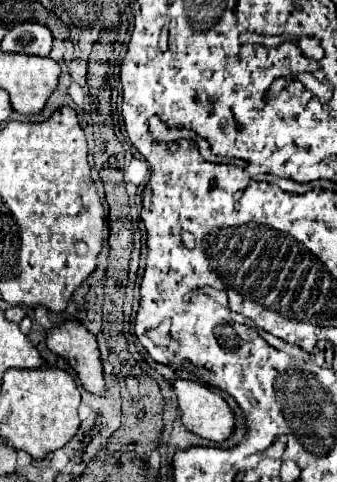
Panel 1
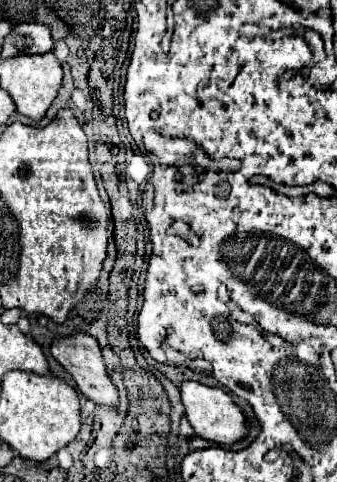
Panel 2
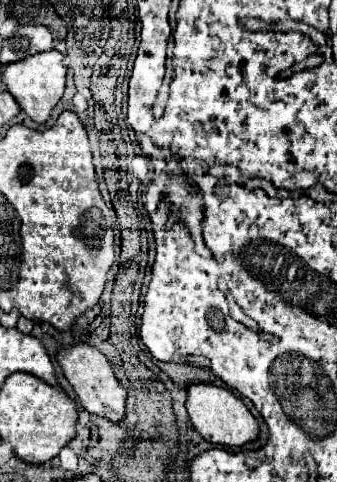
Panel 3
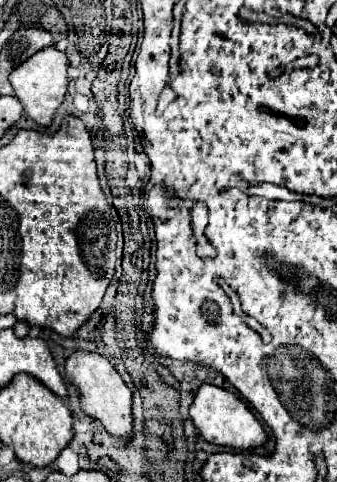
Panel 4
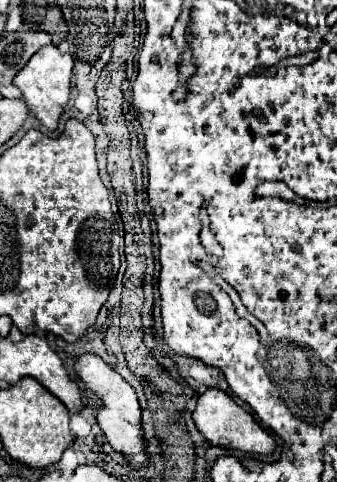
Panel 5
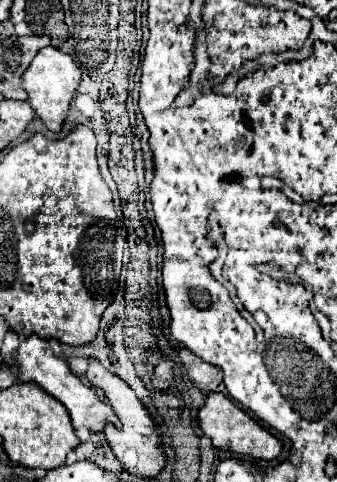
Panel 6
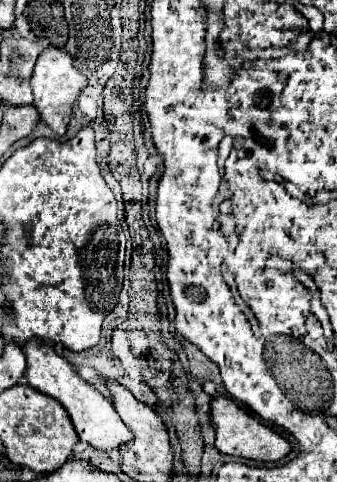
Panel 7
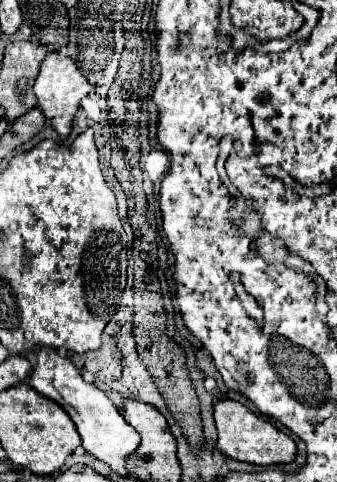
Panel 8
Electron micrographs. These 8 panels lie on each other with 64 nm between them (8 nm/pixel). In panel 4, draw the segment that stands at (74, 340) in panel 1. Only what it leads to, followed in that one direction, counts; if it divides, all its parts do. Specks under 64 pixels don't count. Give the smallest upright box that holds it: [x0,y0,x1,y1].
[66,352,134,444]

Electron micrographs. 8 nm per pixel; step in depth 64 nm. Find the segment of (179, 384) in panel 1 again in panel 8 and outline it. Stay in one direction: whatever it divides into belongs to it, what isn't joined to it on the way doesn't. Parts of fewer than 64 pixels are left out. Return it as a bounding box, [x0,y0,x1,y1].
[214,400,296,466]

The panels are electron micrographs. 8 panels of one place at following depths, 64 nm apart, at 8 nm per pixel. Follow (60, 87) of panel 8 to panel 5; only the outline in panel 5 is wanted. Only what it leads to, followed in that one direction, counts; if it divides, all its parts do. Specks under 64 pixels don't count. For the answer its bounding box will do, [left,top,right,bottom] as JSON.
[14,44,74,130]

